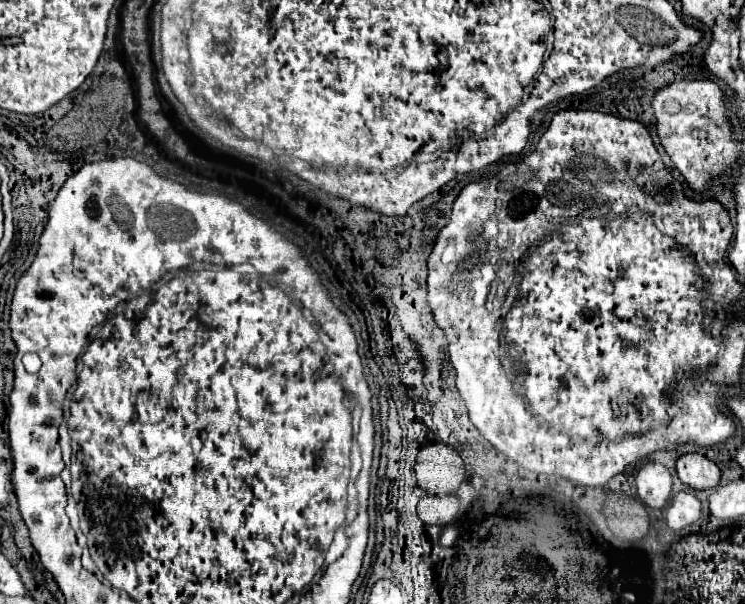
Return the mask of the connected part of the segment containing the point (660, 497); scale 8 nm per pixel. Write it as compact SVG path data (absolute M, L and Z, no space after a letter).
M647 463L637 473L637 493L641 501L653 511L665 509L671 497L671 489L673 489L671 473L661 463Z

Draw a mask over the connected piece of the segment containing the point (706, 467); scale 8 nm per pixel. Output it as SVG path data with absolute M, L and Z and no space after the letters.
M687 453L677 459L679 479L693 489L713 489L719 485L719 467L699 453Z

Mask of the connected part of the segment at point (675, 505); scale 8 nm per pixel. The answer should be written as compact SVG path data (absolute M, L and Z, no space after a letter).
M677 493L665 509L665 521L673 531L691 527L689 521L699 521L703 515L701 501L693 493Z

